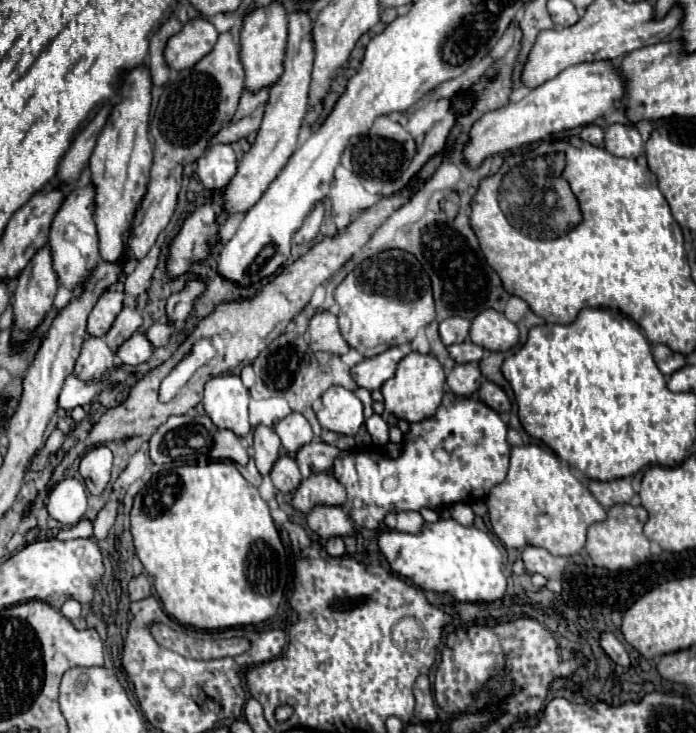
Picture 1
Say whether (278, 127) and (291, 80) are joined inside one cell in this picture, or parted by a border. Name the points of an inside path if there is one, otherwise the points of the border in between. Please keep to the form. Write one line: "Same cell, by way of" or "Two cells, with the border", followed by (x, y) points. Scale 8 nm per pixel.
Same cell, by way of (287, 113)

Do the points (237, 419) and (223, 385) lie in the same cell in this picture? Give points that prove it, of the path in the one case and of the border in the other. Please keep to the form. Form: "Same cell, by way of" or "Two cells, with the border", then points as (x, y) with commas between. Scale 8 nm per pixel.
Same cell, by way of (236, 419)

